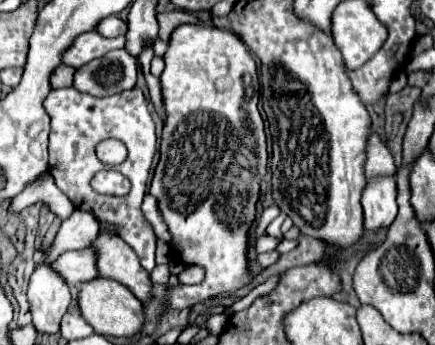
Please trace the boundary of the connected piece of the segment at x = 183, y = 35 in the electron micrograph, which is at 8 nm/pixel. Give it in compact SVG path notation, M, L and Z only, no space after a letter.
M184 24L178 26L170 38L168 44L168 52L164 56L166 68L160 76L162 80L162 94L164 94L164 108L166 108L166 122L164 122L164 134L162 134L162 144L160 144L160 162L154 170L154 178L152 178L152 186L150 186L150 194L154 194L158 198L158 206L160 212L168 224L168 230L172 234L172 240L180 252L180 260L184 264L198 264L206 268L206 278L202 284L198 286L178 286L178 288L170 288L168 292L168 308L170 310L186 310L196 302L208 300L212 296L228 296L232 292L236 292L238 288L242 288L244 284L248 284L252 280L252 274L248 272L248 258L246 258L246 242L248 242L248 228L254 222L256 216L256 202L260 196L260 180L266 174L266 164L268 164L268 156L266 156L266 134L264 134L264 122L262 116L258 112L258 96L260 96L260 82L258 82L258 66L254 56L250 54L248 46L240 40L240 36L232 30L220 30L220 28L206 28L206 26L198 26L198 24Z

